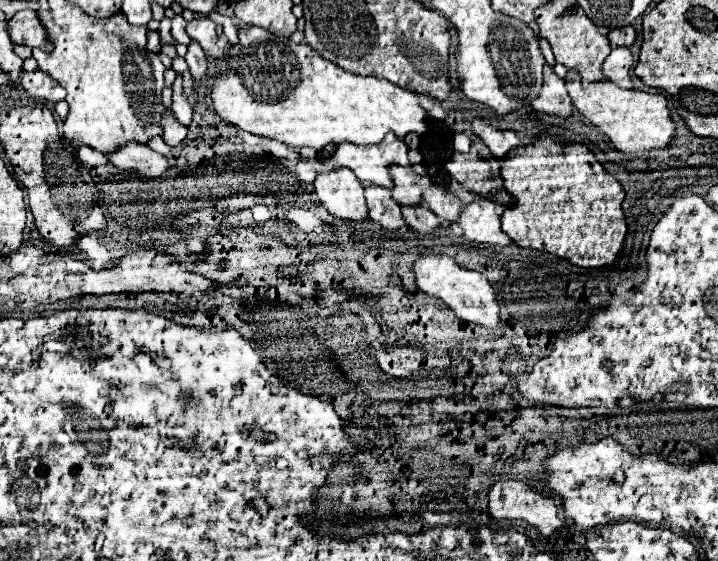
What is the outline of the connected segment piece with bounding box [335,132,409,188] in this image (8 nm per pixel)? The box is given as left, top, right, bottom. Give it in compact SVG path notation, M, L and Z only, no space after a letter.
M389 132L379 144L343 142L335 150L335 166L351 168L361 182L391 188L391 176L387 174L389 164L409 166L407 146L393 132Z

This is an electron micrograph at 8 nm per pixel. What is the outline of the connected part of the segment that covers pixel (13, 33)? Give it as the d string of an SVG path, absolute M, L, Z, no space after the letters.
M21 10L9 20L9 38L15 44L47 48L47 34L35 16L35 10Z

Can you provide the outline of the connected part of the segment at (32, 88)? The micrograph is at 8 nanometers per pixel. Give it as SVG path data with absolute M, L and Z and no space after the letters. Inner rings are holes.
M35 70L35 72L21 72L21 86L27 90L29 96L33 96L35 100L49 100L49 102L59 102L65 100L65 92L63 86L55 84L55 80L43 72L43 70Z

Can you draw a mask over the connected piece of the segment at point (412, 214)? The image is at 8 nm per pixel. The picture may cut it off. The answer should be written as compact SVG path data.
M417 204L417 206L401 206L403 218L407 222L407 226L411 226L413 230L417 230L419 234L427 234L431 230L435 230L437 226L441 226L441 218L435 216L427 206Z

